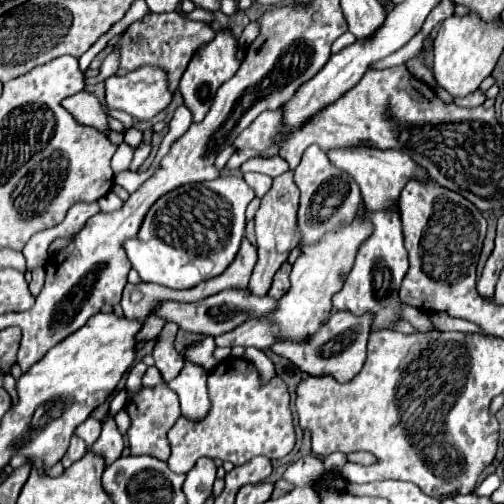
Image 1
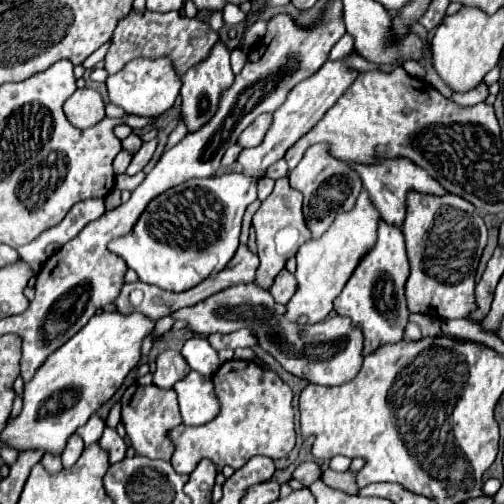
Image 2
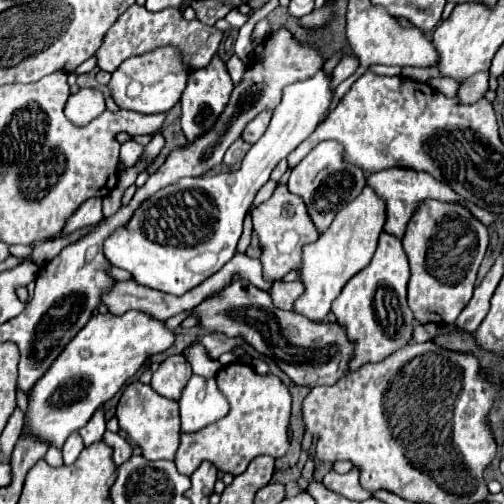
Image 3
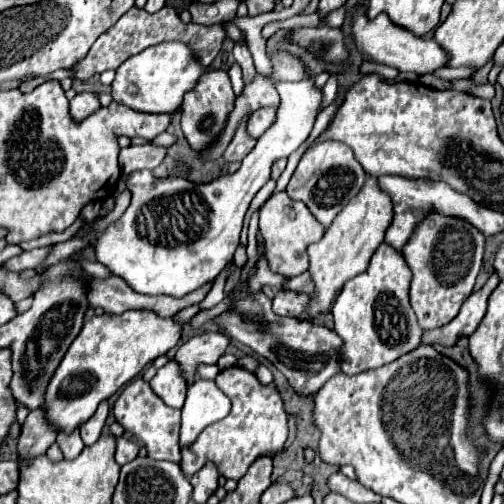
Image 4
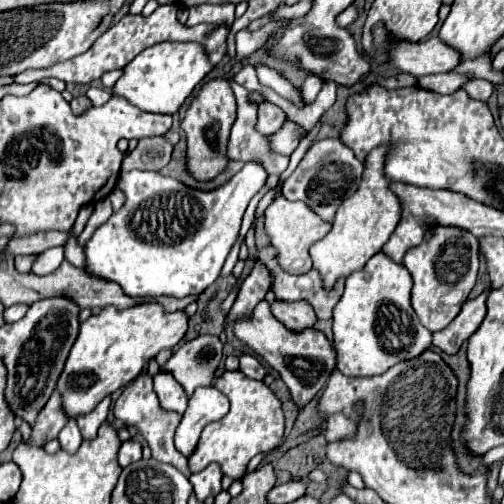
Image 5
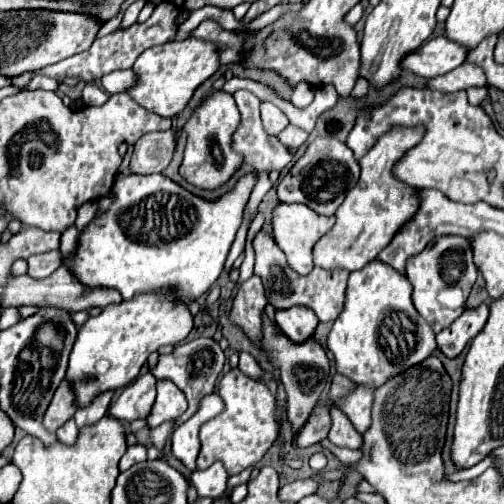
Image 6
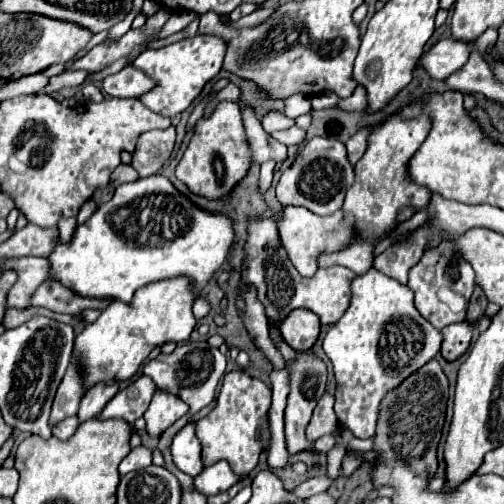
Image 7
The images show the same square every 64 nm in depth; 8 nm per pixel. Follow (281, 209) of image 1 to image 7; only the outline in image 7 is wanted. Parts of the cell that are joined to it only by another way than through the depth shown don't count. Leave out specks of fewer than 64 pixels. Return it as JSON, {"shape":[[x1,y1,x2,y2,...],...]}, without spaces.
{"shape":[[286,206,278,222,278,234,294,268,302,276,314,276,318,270,316,258,320,252,334,252,352,242,352,218,344,216,342,210,334,212,332,216,316,216,314,212,308,212,308,208]]}

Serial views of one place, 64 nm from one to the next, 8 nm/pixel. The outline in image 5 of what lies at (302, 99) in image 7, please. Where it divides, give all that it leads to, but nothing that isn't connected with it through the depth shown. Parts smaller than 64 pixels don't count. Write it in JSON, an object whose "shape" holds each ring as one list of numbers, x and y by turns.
{"shape":[[320,76,306,78,304,84,302,84,302,88,304,88,304,100,314,102,316,96,318,96,318,92,320,92,320,88,322,88,322,84,324,84,324,78,320,78]]}

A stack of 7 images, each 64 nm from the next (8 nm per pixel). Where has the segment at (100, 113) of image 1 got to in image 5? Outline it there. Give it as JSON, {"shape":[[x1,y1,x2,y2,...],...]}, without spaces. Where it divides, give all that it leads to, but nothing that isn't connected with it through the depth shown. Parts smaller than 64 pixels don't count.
{"shape":[[78,96,78,98,74,98,74,100,70,102,70,106,72,106,72,112,74,112,76,116,80,116,80,114,84,114,86,110,92,108,92,102,90,102,88,96]]}

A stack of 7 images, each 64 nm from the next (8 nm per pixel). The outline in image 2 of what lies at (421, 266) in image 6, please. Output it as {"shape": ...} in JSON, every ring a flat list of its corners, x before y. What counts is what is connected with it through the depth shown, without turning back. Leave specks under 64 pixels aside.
{"shape":[[416,190,408,192,406,198,406,218,402,224,402,232,406,238,406,250,410,260,410,276,406,280,406,300,408,310,418,314,434,314,438,318,468,318,478,310,474,296,474,276,486,246,486,224,476,208,456,194,422,194]]}

